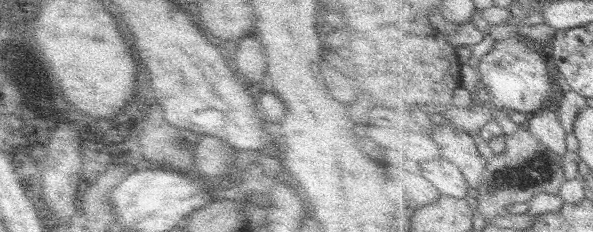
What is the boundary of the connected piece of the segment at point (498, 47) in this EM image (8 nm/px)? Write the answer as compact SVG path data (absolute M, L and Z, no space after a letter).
M515 38L497 41L492 52L488 53L478 63L478 68L482 73L482 81L489 93L488 103L475 101L467 108L452 106L449 107L444 117L452 120L459 131L477 137L481 136L482 129L490 121L493 121L498 113L509 115L511 111L521 111L521 113L532 116L545 111L555 101L553 93L555 93L556 86L553 85L553 73L551 73L547 58L545 53L533 49L529 45L529 41Z

